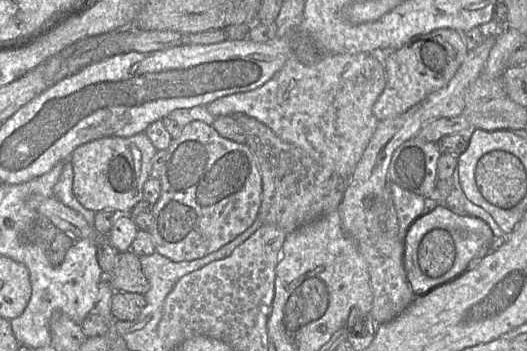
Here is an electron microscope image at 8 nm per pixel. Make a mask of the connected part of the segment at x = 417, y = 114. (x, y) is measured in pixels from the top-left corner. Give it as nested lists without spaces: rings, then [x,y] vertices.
[[[492,35],[484,38],[475,49],[468,50],[457,73],[445,87],[428,94],[405,113],[380,120],[354,174],[349,179],[349,185],[338,211],[344,231],[354,240],[368,264],[370,285],[373,291],[373,307],[370,316],[380,324],[388,323],[402,314],[416,298],[404,267],[403,239],[401,237],[388,238],[382,231],[379,221],[379,209],[384,190],[389,183],[389,166],[392,156],[400,145],[416,137],[424,125],[440,118],[456,117],[463,113],[465,93],[481,75],[497,37],[497,35]]]

